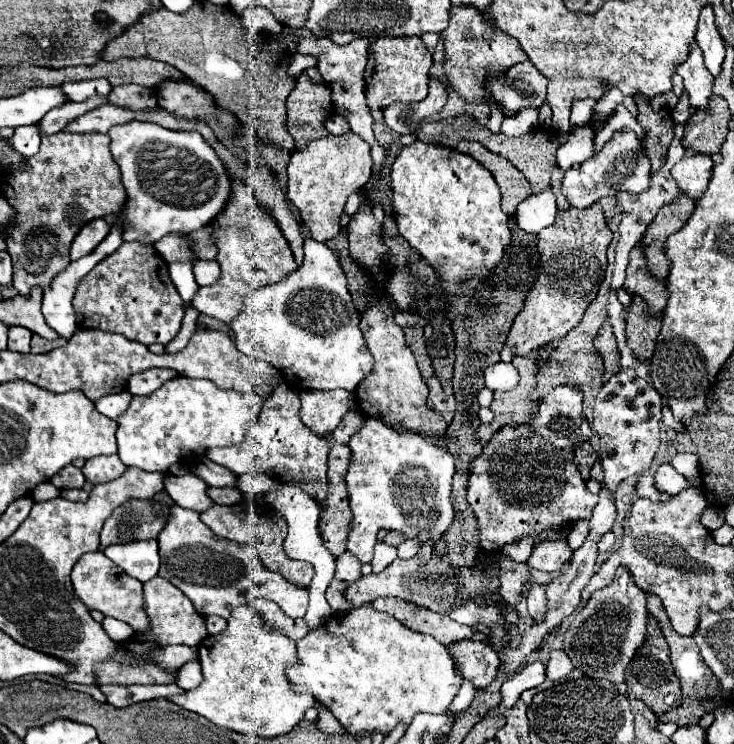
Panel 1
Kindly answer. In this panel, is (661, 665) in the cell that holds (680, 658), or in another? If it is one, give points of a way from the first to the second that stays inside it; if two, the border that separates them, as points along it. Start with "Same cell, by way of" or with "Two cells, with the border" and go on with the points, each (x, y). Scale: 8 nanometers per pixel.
Two cells, with the border (658, 717), (673, 708), (678, 708), (682, 702), (681, 685), (671, 664), (668, 645)

